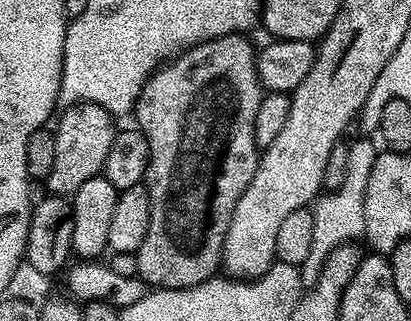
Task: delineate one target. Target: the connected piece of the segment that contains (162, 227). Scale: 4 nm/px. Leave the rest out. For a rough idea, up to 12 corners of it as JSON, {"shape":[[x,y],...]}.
{"shape":[[182,50],[137,98],[150,287],[218,273],[259,157],[258,51]]}

